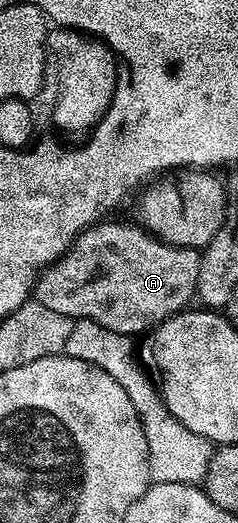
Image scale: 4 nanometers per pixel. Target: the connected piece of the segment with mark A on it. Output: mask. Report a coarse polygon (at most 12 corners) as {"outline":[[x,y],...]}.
{"outline":[[94,223],[31,295],[137,337],[190,306],[201,257]]}

